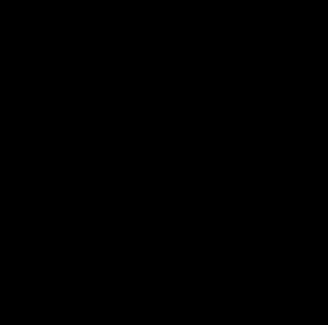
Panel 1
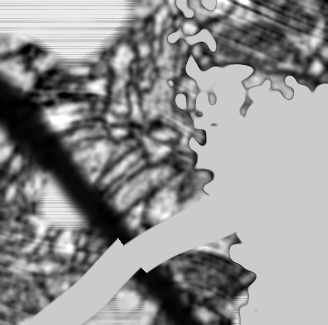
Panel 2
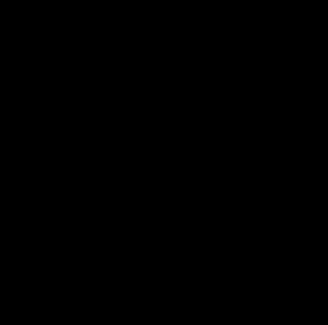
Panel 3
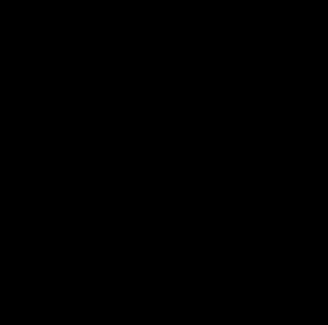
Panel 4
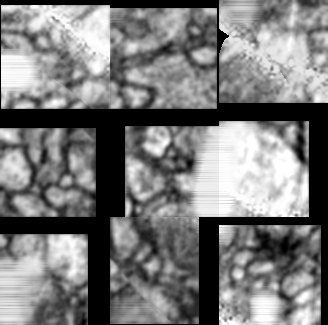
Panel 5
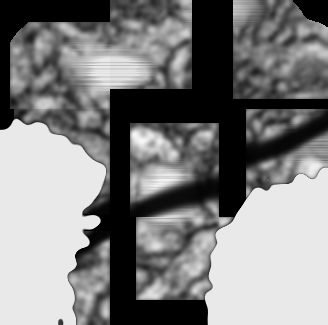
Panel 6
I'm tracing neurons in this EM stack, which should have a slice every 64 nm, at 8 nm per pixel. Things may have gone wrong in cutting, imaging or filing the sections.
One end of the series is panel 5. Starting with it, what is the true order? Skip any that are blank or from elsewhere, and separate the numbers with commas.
5, 2, 6

